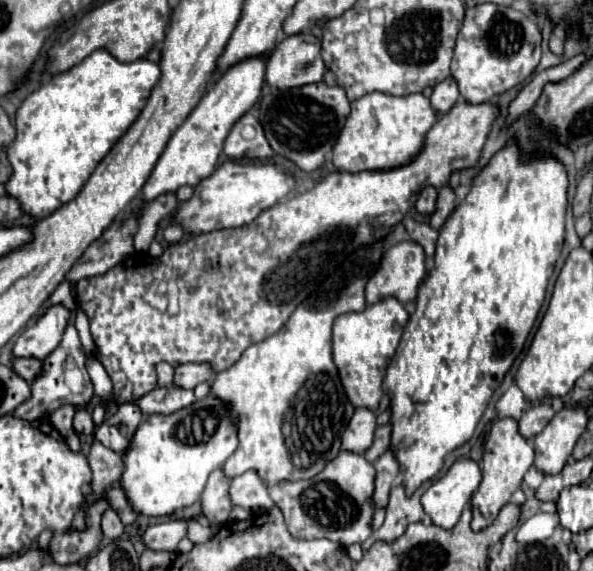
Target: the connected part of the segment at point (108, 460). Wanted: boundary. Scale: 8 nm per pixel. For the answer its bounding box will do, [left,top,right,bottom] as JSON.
[89,442,125,500]

